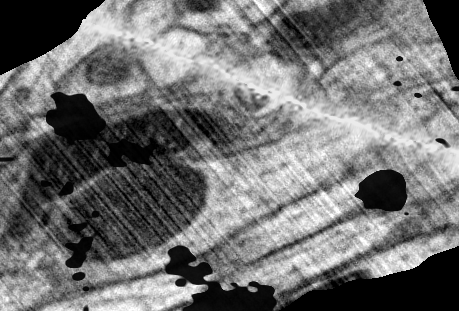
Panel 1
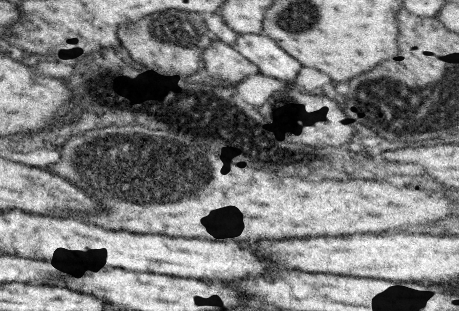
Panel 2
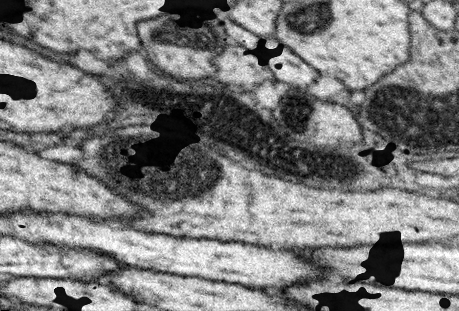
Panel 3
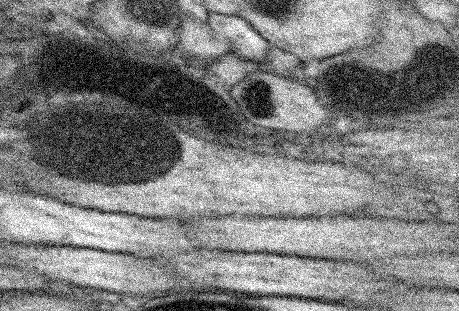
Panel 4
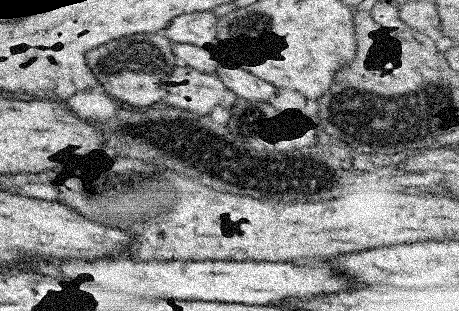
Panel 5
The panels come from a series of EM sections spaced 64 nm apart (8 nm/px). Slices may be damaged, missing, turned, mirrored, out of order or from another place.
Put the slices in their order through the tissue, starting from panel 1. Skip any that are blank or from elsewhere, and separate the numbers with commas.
1, 4, 2, 3, 5

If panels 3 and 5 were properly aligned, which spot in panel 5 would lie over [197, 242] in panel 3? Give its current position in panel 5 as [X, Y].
[169, 263]

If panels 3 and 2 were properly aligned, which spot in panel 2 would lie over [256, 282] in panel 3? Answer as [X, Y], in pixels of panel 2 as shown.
[249, 280]

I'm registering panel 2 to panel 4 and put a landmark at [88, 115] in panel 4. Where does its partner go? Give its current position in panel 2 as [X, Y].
[118, 136]

